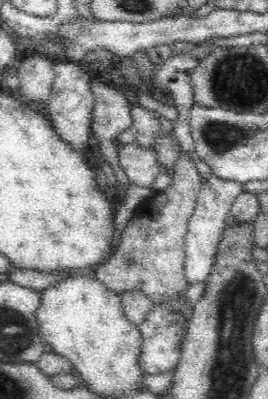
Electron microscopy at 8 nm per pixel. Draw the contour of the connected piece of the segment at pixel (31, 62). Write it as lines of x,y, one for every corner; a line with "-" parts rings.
21,56
17,68
17,76
20,79
18,89
19,96
26,96
28,104
39,102
45,105
56,78
56,64
52,58
42,56

